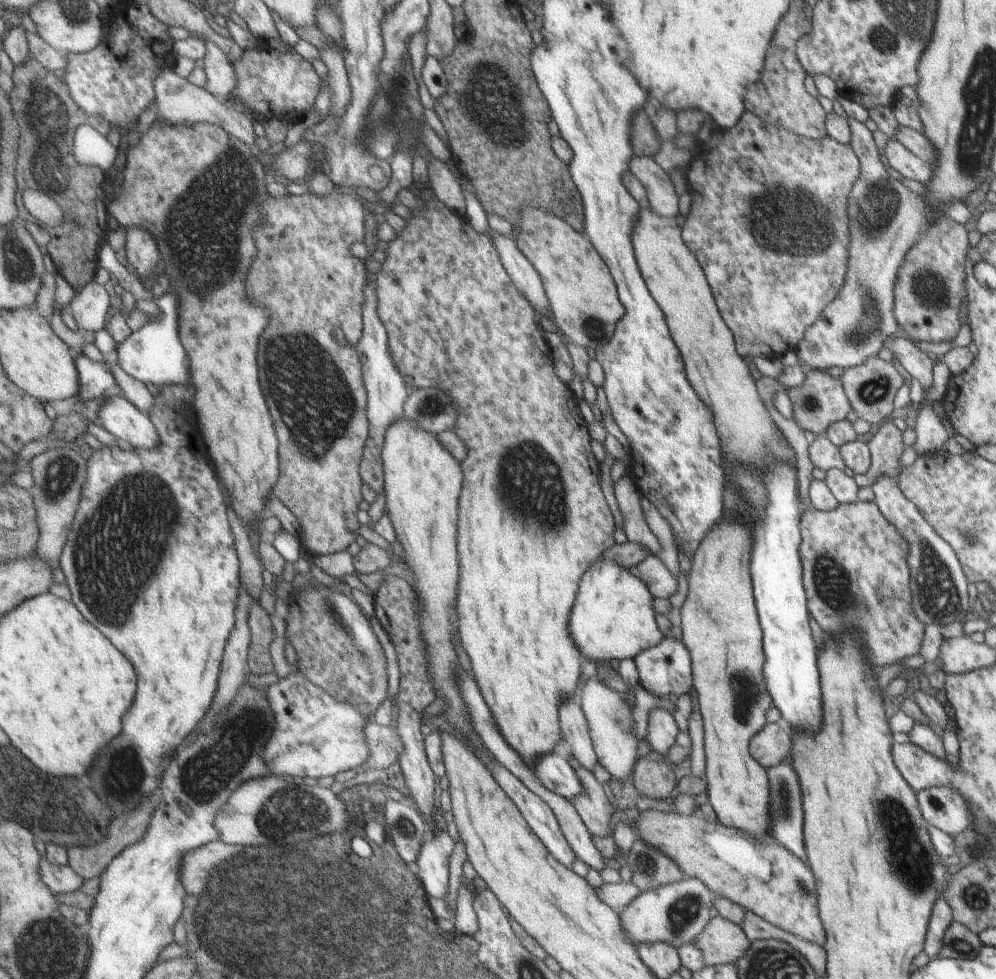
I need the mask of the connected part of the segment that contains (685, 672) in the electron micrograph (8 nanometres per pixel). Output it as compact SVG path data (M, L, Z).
M665 637L658 645L639 653L632 660L637 670L638 684L653 696L661 698L665 698L667 694L679 696L688 692L691 684L693 684L690 654L685 644L679 639Z

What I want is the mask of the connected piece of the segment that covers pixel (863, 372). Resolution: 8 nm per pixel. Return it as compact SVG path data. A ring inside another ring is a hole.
M867 357L866 361L859 366L843 370L839 380L842 382L845 393L849 396L857 418L861 418L869 424L877 424L891 414L895 392L901 386L901 376L897 374L897 370L889 362L878 357Z

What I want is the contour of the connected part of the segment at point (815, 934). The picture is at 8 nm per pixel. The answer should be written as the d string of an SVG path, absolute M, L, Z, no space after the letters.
M647 809L628 822L639 839L647 846L666 856L684 874L685 878L699 879L715 896L728 898L745 911L751 911L761 920L794 934L809 942L823 946L825 934L817 916L817 894L811 870L787 847L771 840L757 841L742 830L706 822L700 815L678 815L660 810Z

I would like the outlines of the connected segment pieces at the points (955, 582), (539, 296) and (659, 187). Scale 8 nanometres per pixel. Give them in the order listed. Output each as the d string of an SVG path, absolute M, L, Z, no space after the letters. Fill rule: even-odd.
M881 475L872 485L874 501L883 516L901 532L909 543L907 564L910 568L911 608L923 626L939 624L940 628L951 622L962 622L969 610L967 582L961 572L959 560L953 548L934 531L919 514L918 508L907 498L896 485L896 479Z
M489 230L494 239L494 246L501 255L502 263L514 285L525 295L526 301L534 306L540 316L546 316L550 304L545 294L541 279L529 261L517 250L515 243Z
M635 156L630 158L628 171L644 186L649 209L664 217L675 217L677 197L670 178L657 165L652 157Z

